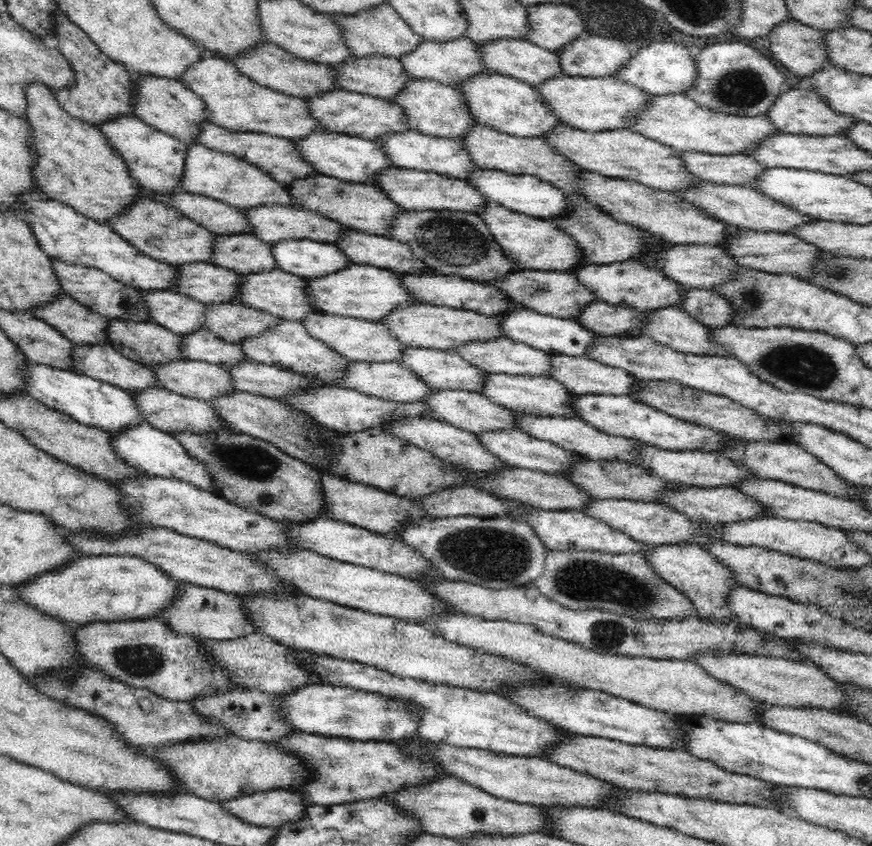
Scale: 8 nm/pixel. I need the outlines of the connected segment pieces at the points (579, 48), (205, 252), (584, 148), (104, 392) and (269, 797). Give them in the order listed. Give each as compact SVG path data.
M588 34L555 51L566 75L581 77L615 76L633 54L613 38Z
M142 196L133 200L123 213L110 217L102 223L152 260L166 261L172 265L204 261L211 263L211 250L216 234L192 222L177 210L165 204L158 204L151 198Z
M558 125L548 131L544 139L556 152L577 164L580 170L598 172L611 179L636 181L668 192L683 189L696 180L694 173L686 171L683 160L679 158L680 151L628 129L590 132L570 125Z
M28 361L25 366L24 381L28 395L50 409L70 415L80 424L101 428L108 434L118 434L130 425L133 427L145 421L130 391L124 391L78 372L53 368L48 364Z
M288 789L256 791L221 802L222 808L237 816L244 824L277 828L281 824L301 819L308 803Z

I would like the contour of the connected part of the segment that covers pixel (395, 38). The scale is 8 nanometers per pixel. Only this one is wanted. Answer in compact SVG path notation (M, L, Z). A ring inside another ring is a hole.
M386 2L379 4L376 8L360 11L353 15L328 15L342 29L343 42L348 48L352 49L353 56L356 57L382 55L397 59L399 56L412 52L419 45L419 42L424 40L424 38L418 37L406 25L406 21L402 20L402 17L394 8Z

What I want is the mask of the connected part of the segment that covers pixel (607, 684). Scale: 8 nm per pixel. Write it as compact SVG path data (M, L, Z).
M460 612L442 613L437 619L420 621L419 624L450 642L458 643L474 649L474 651L489 652L506 660L513 660L513 662L529 666L533 670L539 670L545 676L549 676L549 678L553 678L557 682L569 682L569 684L575 684L575 686L607 692L612 696L631 700L636 704L660 712L678 713L679 715L708 715L714 717L714 719L742 723L756 722L763 726L761 710L765 709L768 704L754 700L747 694L738 692L733 686L712 678L693 661L601 654L600 652L595 652L592 648L584 648L583 644L542 634L534 625L506 620L488 620Z

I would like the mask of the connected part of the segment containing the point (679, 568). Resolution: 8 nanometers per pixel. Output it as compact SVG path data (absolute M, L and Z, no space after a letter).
M645 543L642 555L660 578L675 586L692 601L697 609L696 615L717 622L724 622L728 617L734 617L726 599L731 588L740 584L735 581L735 574L702 546L686 543L659 545Z

